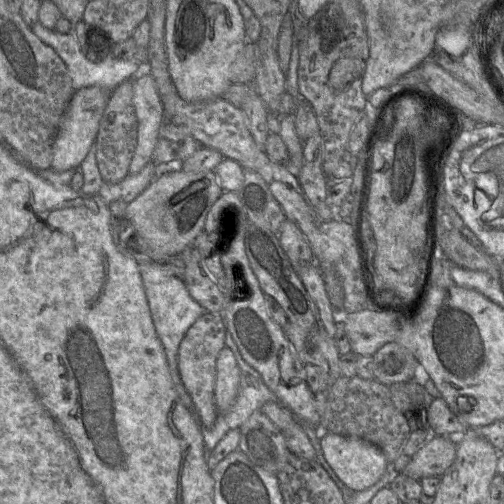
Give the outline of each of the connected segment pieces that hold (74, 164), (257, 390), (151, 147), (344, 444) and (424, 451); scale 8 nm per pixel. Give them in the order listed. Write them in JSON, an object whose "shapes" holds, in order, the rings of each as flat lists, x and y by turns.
{"shapes":[[[96,86,75,91,53,144,51,169,58,172,79,169,96,139,100,120,108,105,109,98,110,93]],[[226,331,225,347,233,353,240,370,240,384,233,405,226,411,217,414,213,425,203,429,204,448,210,453,222,437,231,429,240,428,246,419,256,410,270,401,278,401,277,396,266,386,261,375,248,365]],[[147,74,133,80,133,104,138,121,138,137,129,174,140,172,153,159,159,130,165,121,164,108,154,78]],[[329,432,320,439,320,447,323,457,336,476,354,492,366,490,377,483,389,465,384,452,379,447,360,438]],[[432,435,402,473,418,481,430,476,442,477,455,458,456,444,448,437]]]}

